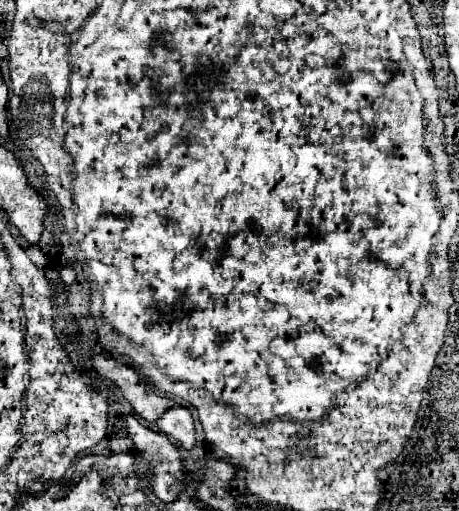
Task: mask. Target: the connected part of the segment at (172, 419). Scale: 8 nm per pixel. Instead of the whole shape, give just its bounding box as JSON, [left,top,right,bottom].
[156,406,196,452]

